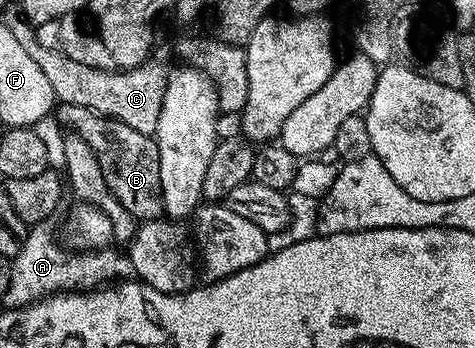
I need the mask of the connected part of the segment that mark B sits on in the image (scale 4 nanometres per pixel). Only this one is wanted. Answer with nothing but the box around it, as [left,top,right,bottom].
[58,104,163,222]

